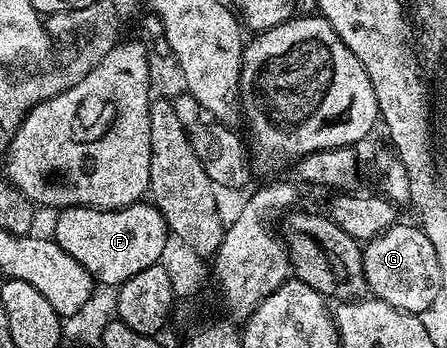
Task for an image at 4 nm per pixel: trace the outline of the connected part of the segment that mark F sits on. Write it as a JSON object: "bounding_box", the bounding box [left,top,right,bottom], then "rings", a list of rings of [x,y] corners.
{"bounding_box":[54,202,170,286],"rings":[[[151,202],[131,204],[118,210],[65,208],[57,216],[60,217],[56,220],[56,233],[54,233],[56,244],[62,246],[62,250],[66,250],[66,254],[70,254],[70,258],[74,258],[74,262],[82,262],[82,266],[86,266],[86,270],[92,275],[93,281],[97,285],[119,286],[130,278],[134,278],[134,274],[142,274],[142,270],[159,264],[165,259],[163,257],[164,247],[167,246],[168,240],[170,241],[170,233],[164,216]]]}

